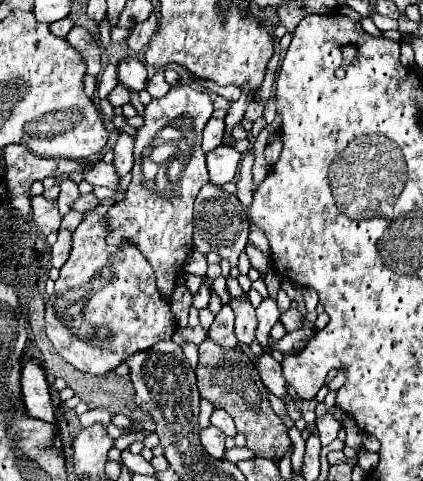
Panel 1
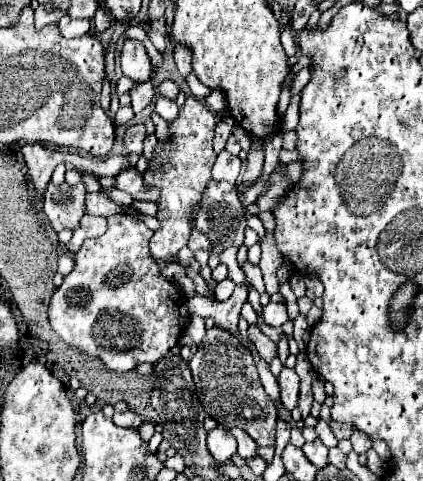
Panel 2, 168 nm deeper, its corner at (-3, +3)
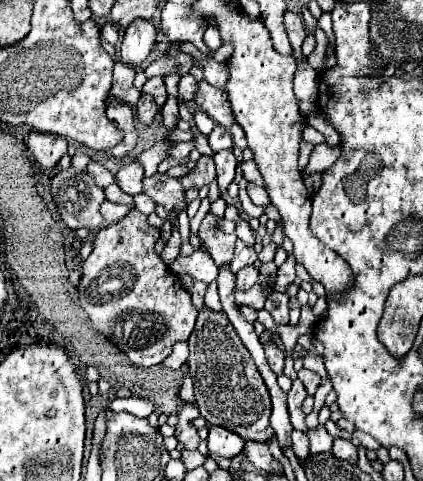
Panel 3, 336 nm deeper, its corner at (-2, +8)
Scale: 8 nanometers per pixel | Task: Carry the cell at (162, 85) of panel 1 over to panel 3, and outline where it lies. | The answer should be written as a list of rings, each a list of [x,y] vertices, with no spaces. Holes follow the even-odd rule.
[[[185,74],[181,76],[179,80],[179,102],[187,102],[187,100],[193,100],[193,92],[195,92],[195,78],[191,74]]]

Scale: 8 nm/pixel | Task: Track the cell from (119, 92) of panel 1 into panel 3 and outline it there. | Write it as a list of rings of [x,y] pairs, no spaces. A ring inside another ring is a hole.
[[[149,78],[145,82],[145,86],[141,88],[141,96],[151,96],[155,100],[155,104],[163,106],[165,100],[167,100],[167,90],[165,90],[165,84],[163,84],[163,78]]]

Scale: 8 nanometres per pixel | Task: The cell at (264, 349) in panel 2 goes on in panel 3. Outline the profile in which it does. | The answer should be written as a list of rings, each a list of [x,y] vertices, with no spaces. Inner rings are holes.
[[[265,342],[263,348],[265,348],[265,356],[267,356],[267,362],[269,362],[271,370],[275,374],[281,374],[283,372],[283,352],[271,342]]]

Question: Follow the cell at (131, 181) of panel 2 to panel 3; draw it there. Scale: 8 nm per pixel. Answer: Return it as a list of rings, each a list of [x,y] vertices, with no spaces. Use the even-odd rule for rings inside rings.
[[[153,174],[153,176],[145,176],[143,178],[143,192],[155,202],[155,204],[163,204],[167,210],[171,208],[179,208],[183,210],[185,206],[185,194],[183,188],[179,184],[177,178],[169,178],[167,174]]]

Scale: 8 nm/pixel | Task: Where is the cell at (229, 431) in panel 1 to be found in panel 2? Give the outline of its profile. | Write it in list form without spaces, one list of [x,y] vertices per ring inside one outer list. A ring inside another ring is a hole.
[[[234,427],[234,429],[230,429],[230,433],[232,433],[232,435],[236,437],[236,441],[238,441],[238,455],[240,455],[242,459],[254,459],[254,457],[258,455],[258,453],[256,453],[258,445],[256,445],[256,441],[254,441],[246,431]]]

